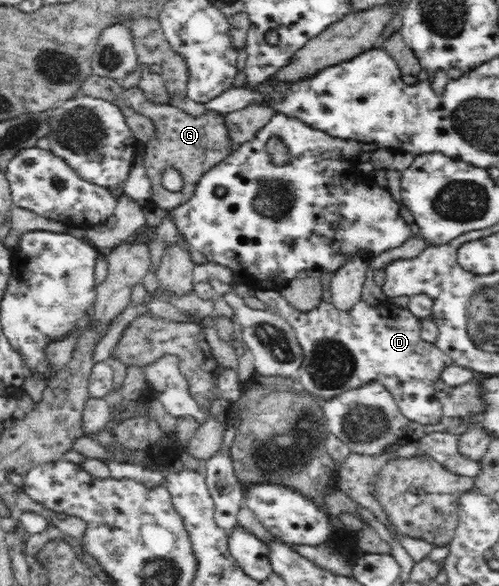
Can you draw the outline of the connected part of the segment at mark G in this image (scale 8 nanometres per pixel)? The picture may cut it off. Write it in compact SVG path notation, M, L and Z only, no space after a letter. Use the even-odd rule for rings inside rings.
M138 87L125 90L122 103L154 121L156 134L150 142L145 144L143 160L148 178L154 188L154 198L151 203L153 206L169 211L190 200L200 176L212 166L216 166L228 158L236 148L225 114L204 109L203 113L199 115L191 115L172 104L164 105L152 102ZM167 166L176 167L184 175L184 188L180 192L170 192L162 186L161 174Z

